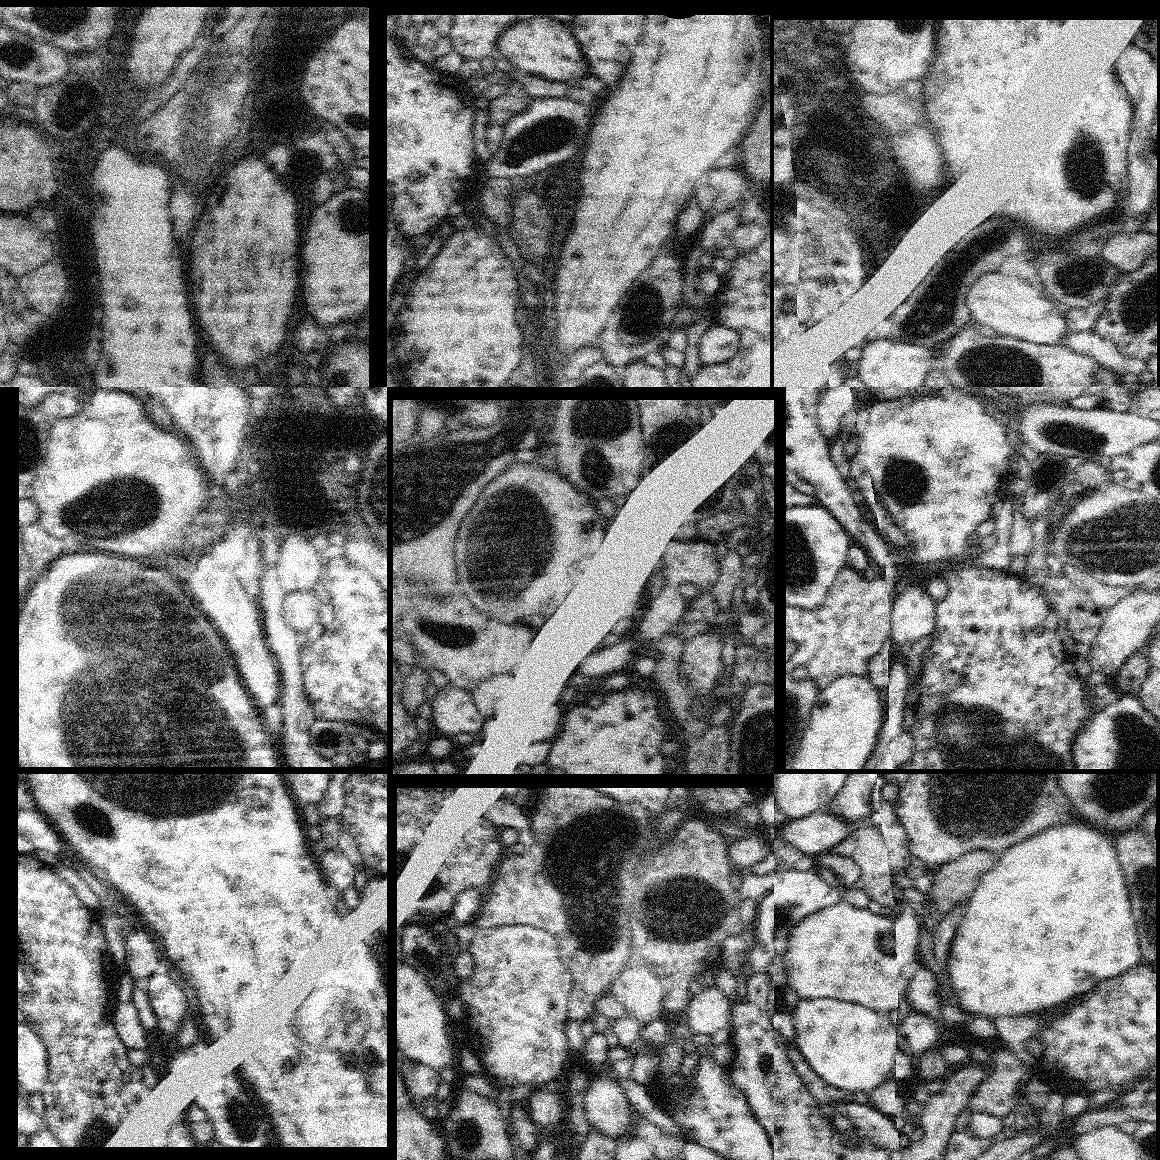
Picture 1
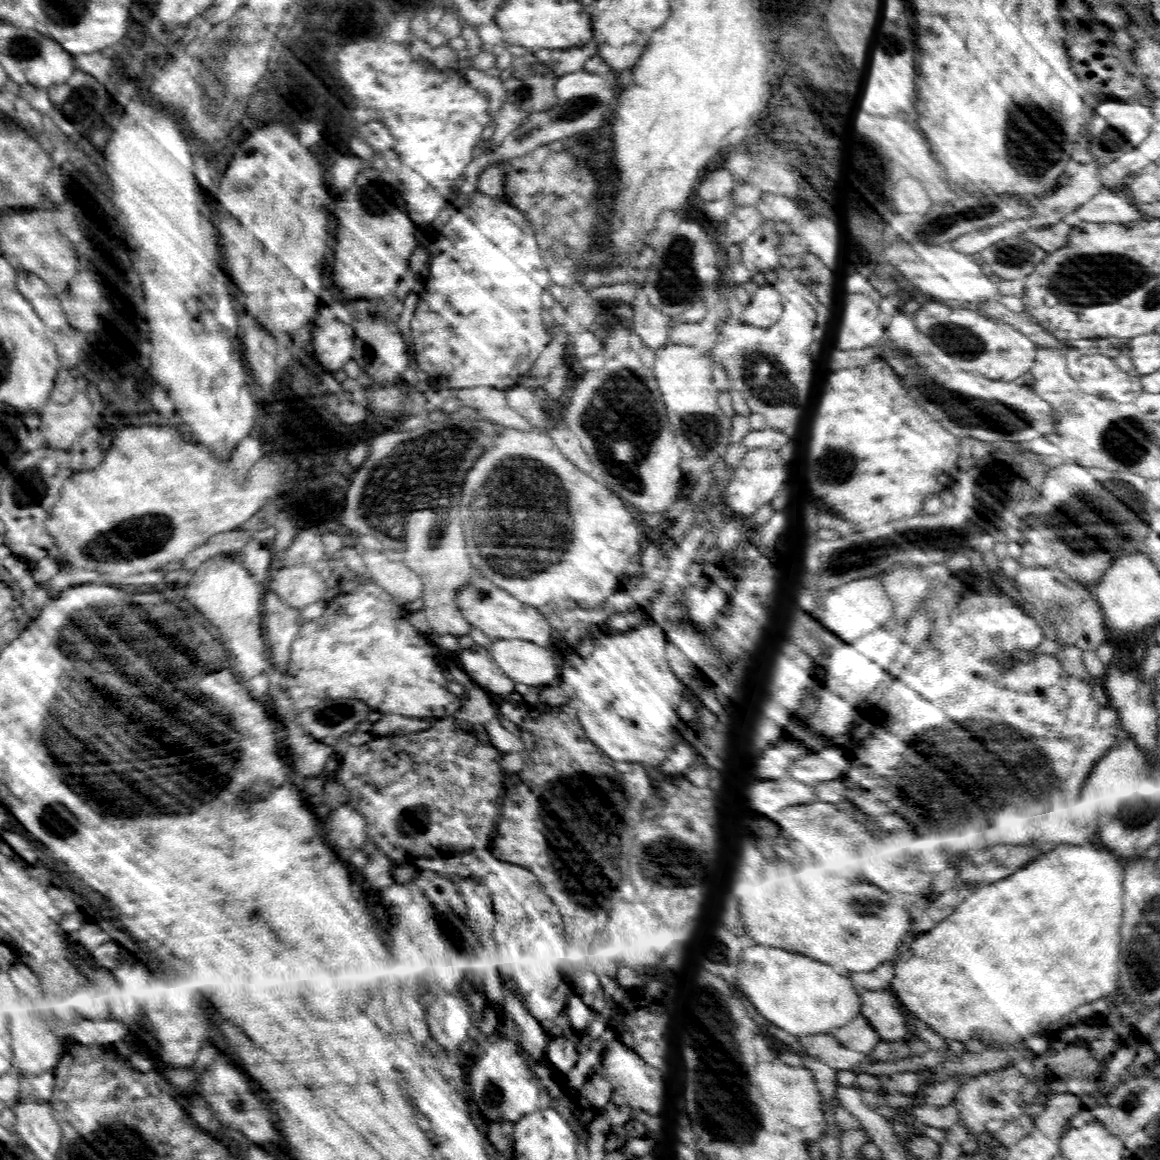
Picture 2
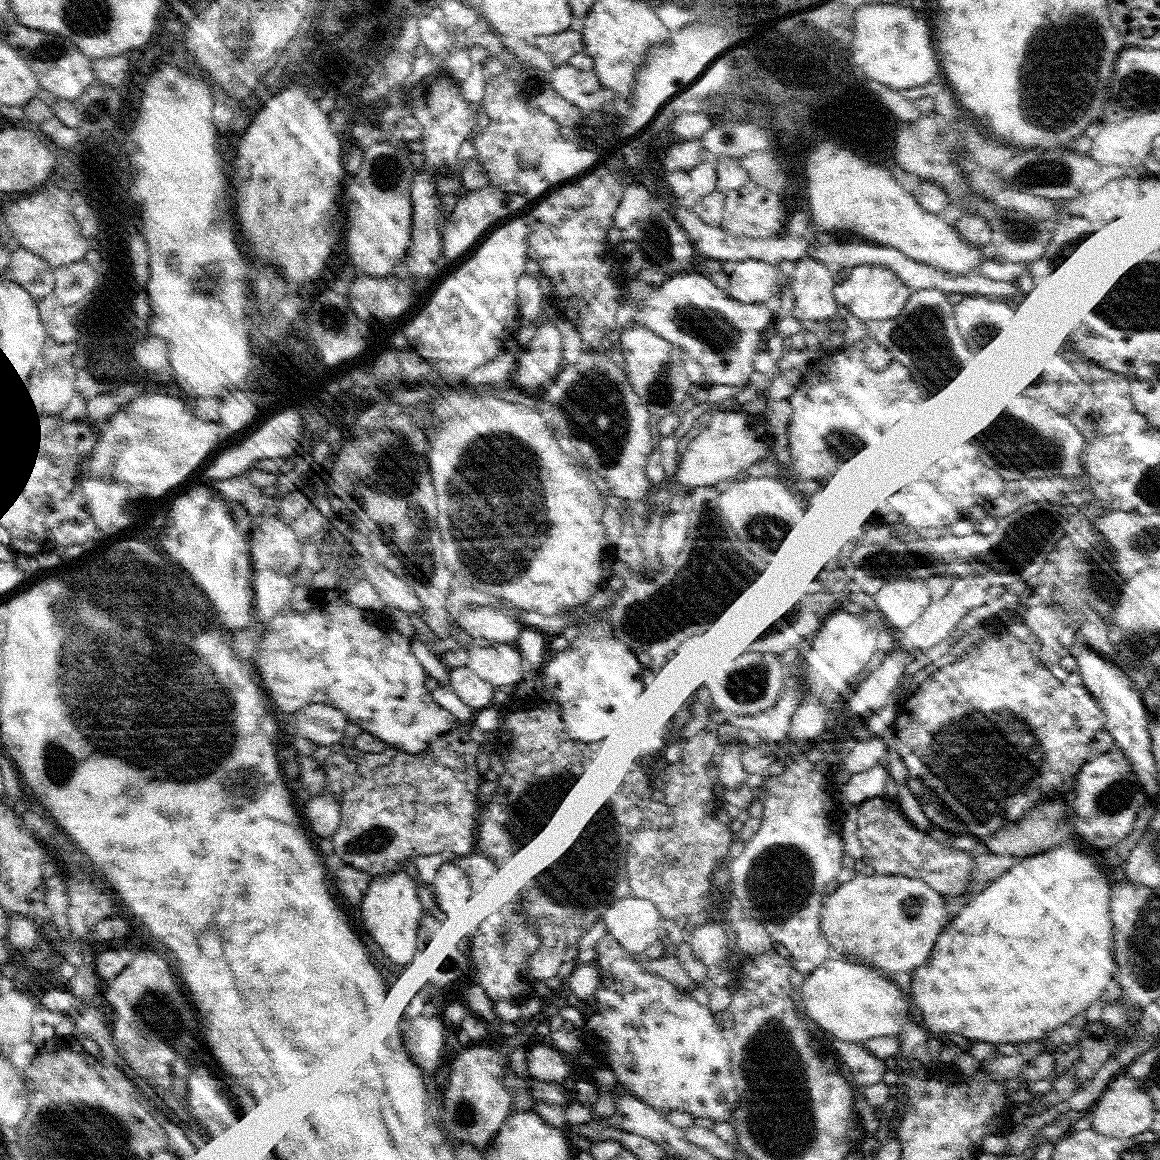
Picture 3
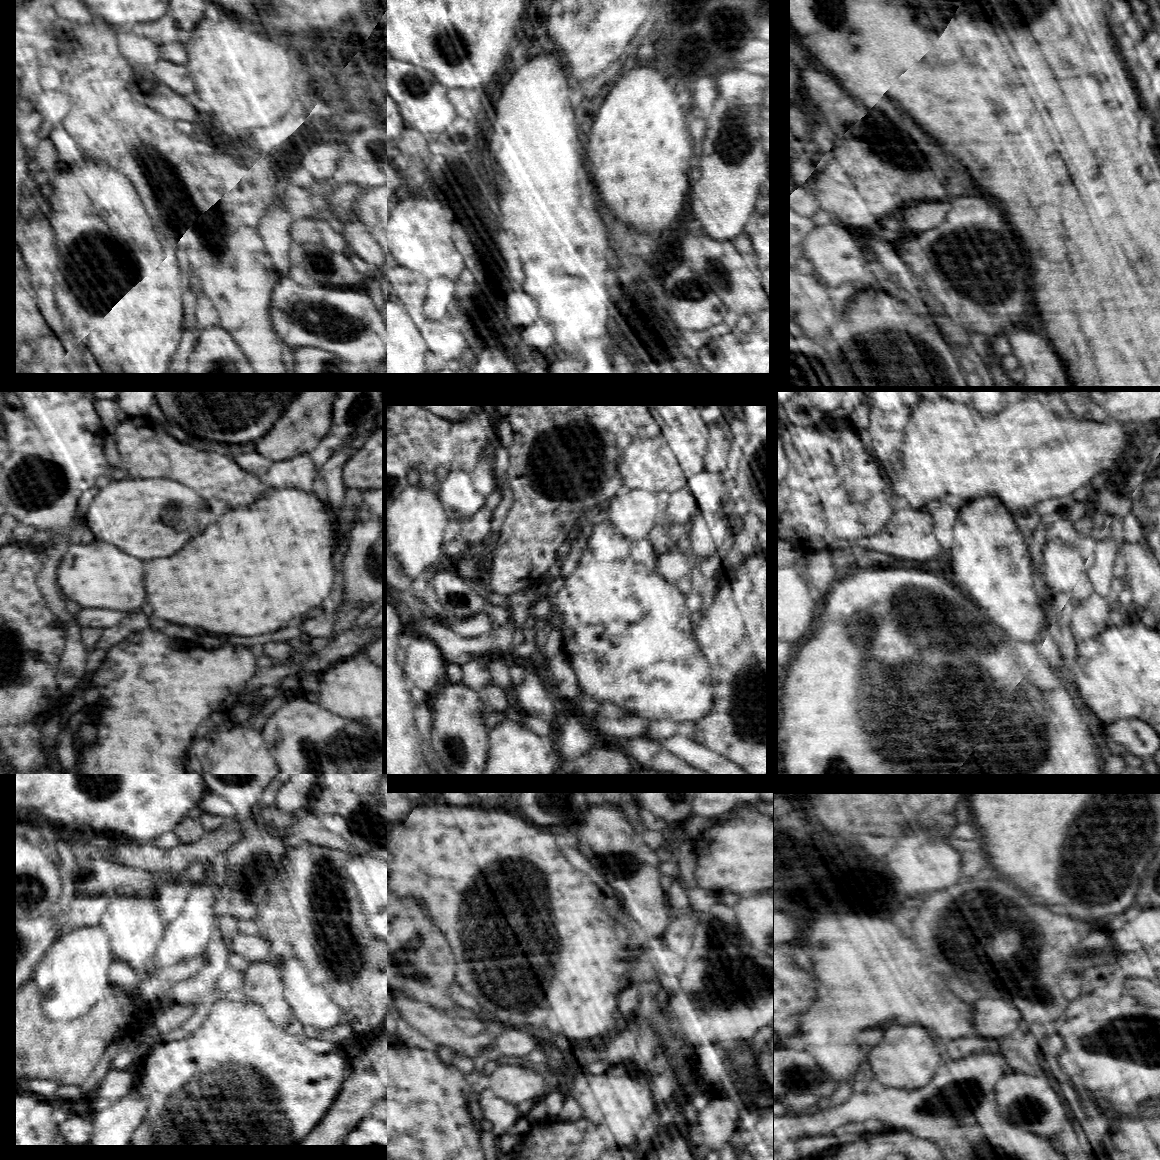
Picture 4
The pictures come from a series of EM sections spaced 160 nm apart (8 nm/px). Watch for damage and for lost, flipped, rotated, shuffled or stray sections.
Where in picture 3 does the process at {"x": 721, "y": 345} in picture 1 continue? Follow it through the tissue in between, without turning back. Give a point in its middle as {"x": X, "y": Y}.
{"x": 751, "y": 282}

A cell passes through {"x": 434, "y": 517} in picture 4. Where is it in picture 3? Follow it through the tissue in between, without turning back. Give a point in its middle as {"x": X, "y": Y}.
{"x": 391, "y": 910}

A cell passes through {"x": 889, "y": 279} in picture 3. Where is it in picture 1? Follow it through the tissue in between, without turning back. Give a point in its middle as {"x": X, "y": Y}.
{"x": 892, "y": 371}

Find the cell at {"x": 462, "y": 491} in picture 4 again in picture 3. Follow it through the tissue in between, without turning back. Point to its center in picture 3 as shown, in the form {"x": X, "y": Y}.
{"x": 452, "y": 892}

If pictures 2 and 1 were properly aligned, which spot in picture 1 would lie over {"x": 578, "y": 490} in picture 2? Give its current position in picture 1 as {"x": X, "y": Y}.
{"x": 559, "y": 506}

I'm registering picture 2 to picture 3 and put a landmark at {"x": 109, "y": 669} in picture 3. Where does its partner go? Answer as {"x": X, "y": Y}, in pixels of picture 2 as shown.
{"x": 110, "y": 707}

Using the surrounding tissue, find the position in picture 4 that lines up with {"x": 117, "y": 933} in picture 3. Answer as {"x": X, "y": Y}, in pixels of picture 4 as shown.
{"x": 928, "y": 186}

